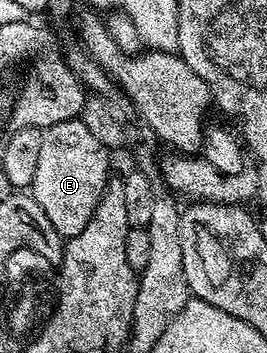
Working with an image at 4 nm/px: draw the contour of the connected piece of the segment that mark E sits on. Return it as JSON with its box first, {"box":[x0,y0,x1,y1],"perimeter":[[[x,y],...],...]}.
{"box":[29,118,112,237],"perimeter":[[[82,118],[61,121],[44,130],[41,154],[37,156],[37,177],[33,177],[29,191],[34,195],[37,205],[45,209],[45,217],[53,221],[53,229],[57,229],[59,235],[70,237],[81,233],[85,225],[89,225],[89,217],[93,217],[97,205],[103,200],[103,191],[112,174],[111,159],[107,156],[107,151],[105,144],[97,141],[97,137],[93,137],[89,129],[85,129]]]}

